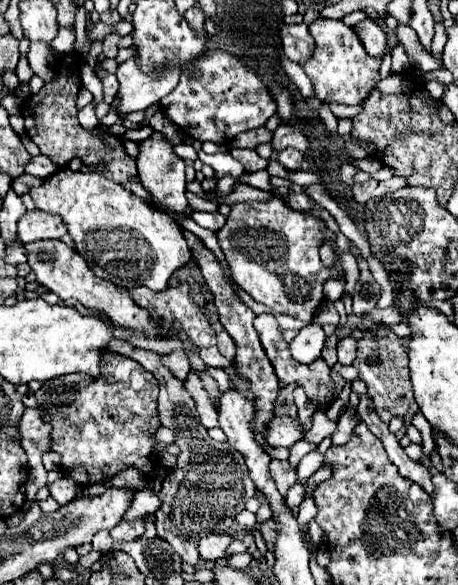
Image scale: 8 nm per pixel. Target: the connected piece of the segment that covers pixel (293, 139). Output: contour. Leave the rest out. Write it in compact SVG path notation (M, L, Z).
M279 125L275 131L273 131L273 139L271 139L271 145L273 145L273 151L283 151L287 147L293 147L301 153L305 153L309 149L309 141L307 137L295 129L295 127L289 127L289 125Z

